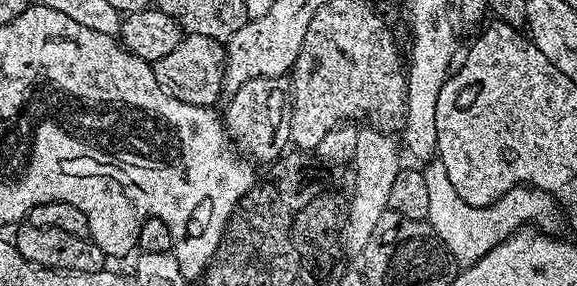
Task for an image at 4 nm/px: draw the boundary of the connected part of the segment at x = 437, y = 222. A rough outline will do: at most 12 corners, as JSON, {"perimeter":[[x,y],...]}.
{"perimeter":[[440,162],[426,163],[427,222],[458,265],[479,262],[530,222],[546,234],[559,208],[518,186],[501,216],[474,214]]}

